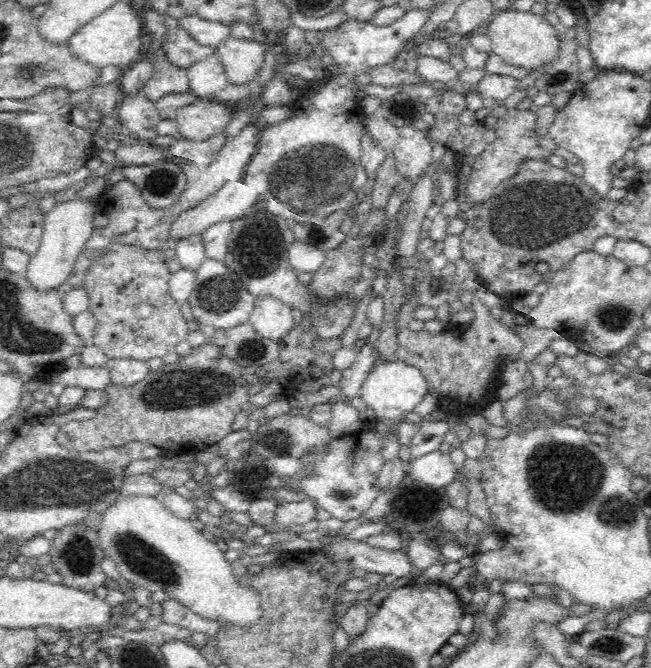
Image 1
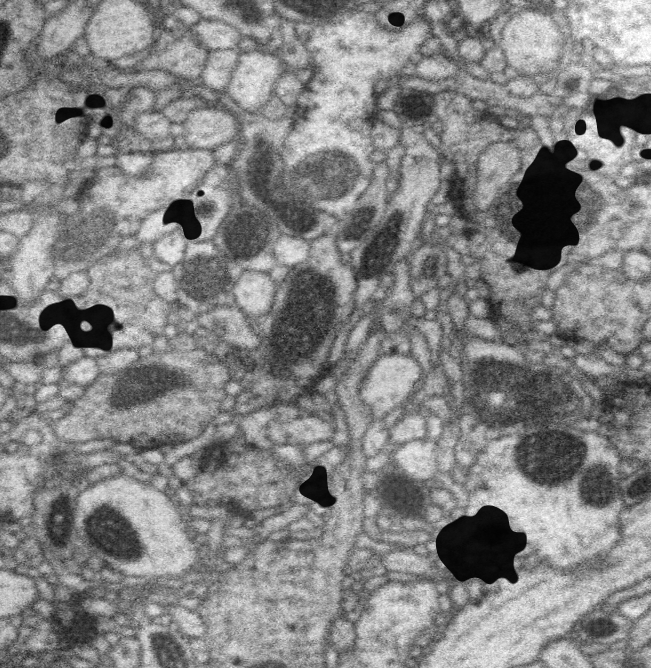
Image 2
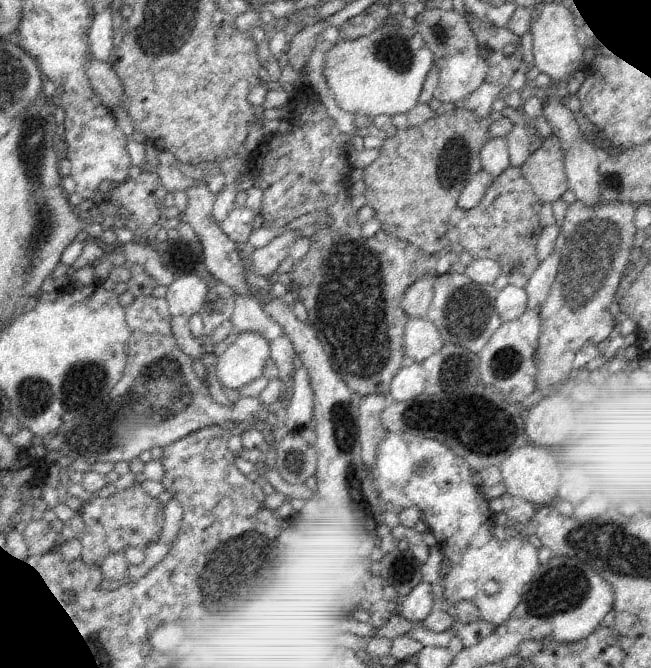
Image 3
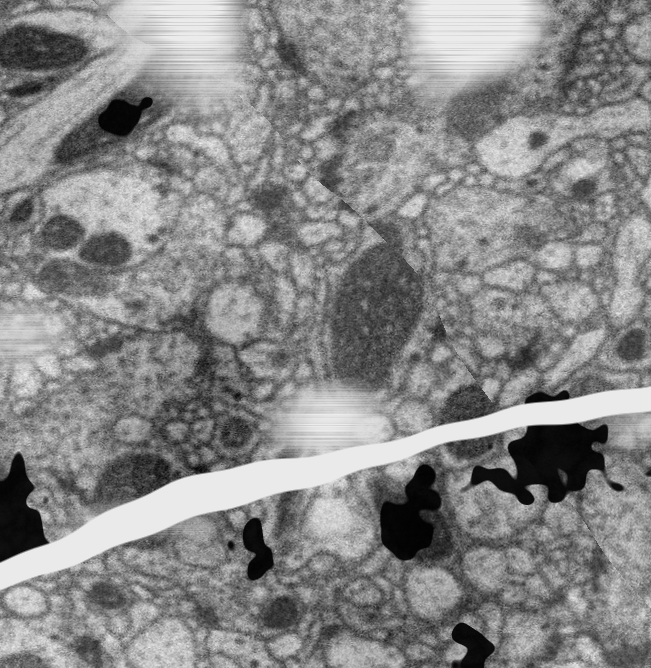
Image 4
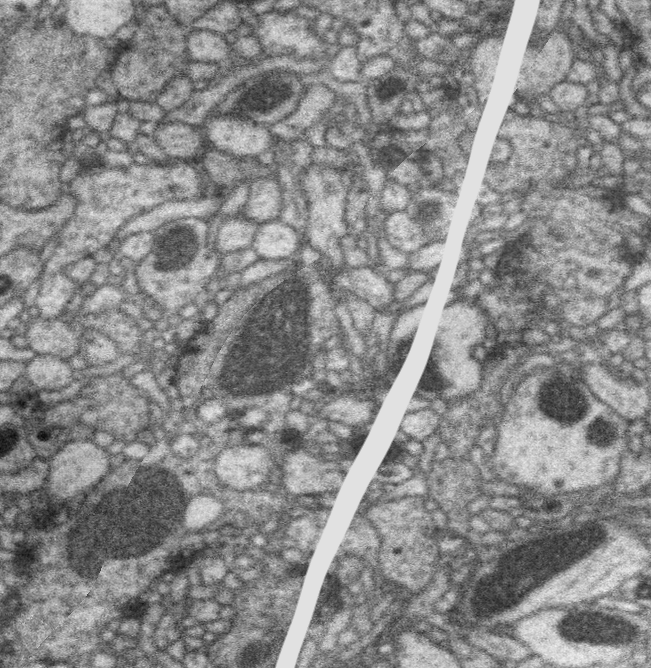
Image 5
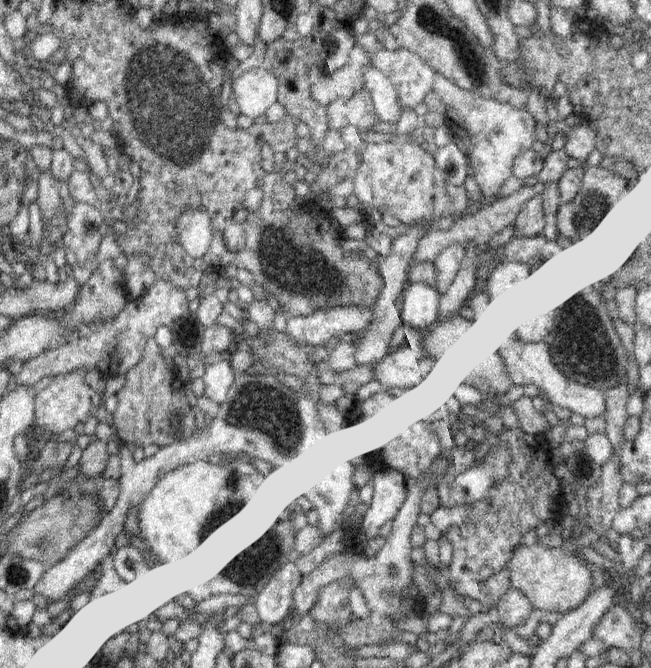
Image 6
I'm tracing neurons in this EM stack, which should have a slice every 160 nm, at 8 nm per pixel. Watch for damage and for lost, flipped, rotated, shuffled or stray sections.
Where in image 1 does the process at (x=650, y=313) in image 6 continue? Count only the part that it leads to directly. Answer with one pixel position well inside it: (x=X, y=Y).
(x=207, y=78)

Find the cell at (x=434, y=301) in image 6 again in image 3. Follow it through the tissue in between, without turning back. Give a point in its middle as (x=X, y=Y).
(x=409, y=381)

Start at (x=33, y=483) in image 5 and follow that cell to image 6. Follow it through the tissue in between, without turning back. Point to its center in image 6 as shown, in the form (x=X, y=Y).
(x=247, y=12)

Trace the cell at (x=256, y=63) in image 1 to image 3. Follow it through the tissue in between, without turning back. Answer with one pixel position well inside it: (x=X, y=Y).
(x=531, y=472)

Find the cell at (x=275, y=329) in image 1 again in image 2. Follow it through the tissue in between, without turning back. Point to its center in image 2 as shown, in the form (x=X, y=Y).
(x=255, y=293)

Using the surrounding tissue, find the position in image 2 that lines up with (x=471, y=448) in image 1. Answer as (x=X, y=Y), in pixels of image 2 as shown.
(x=459, y=443)

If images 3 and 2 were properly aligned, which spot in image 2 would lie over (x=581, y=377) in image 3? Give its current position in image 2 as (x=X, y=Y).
(x=151, y=142)

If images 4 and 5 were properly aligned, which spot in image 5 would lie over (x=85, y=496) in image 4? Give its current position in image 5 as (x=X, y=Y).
(x=602, y=175)

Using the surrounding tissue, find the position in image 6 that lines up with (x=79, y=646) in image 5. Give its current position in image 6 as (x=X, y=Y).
(x=49, y=27)

